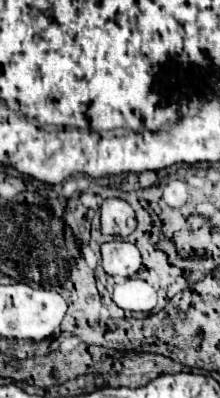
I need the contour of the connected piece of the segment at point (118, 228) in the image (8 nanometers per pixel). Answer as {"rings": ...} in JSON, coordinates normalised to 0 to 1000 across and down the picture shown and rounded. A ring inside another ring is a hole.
{"rings":[[[482,497],[464,508],[464,588],[573,598],[618,573],[618,543],[582,508],[545,497]]]}

